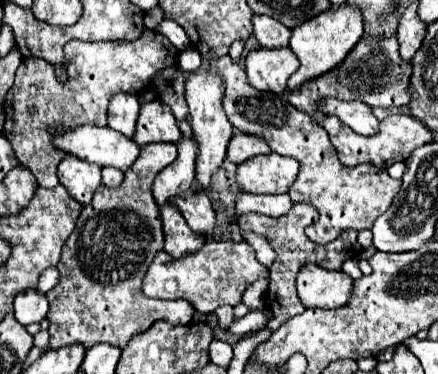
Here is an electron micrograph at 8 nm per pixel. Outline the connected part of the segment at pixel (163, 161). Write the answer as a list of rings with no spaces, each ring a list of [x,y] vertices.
[[[154,142],[154,144],[142,146],[138,160],[126,172],[122,186],[118,190],[100,186],[92,202],[86,204],[86,208],[82,210],[74,232],[68,236],[68,240],[62,246],[62,256],[56,266],[60,272],[60,280],[50,292],[46,292],[46,298],[50,302],[50,310],[48,310],[50,330],[48,332],[50,332],[52,350],[58,350],[74,342],[80,342],[86,348],[92,348],[94,344],[100,344],[100,342],[124,348],[126,342],[134,334],[148,330],[156,320],[166,320],[174,326],[186,326],[192,322],[192,316],[194,316],[192,304],[186,304],[184,300],[154,300],[140,294],[142,278],[152,258],[156,256],[156,252],[160,252],[164,246],[160,208],[154,202],[152,192],[150,192],[152,180],[162,168],[166,168],[178,158],[176,150],[178,150],[176,144],[166,144],[166,142]]]

